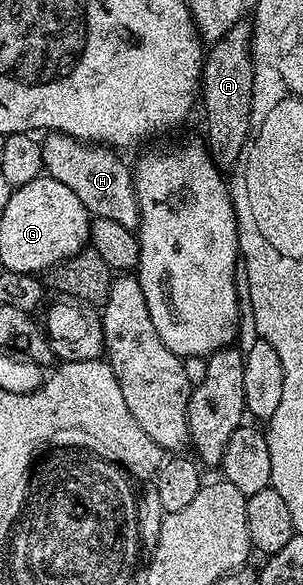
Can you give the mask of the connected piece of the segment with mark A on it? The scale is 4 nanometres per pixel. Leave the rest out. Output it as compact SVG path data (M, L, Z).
M236 22L218 42L208 47L201 68L199 106L205 109L204 145L217 169L232 171L249 140L249 125L253 111L253 23Z

